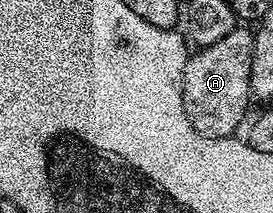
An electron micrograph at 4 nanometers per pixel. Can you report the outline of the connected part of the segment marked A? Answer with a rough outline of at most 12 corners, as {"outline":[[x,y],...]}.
{"outline":[[251,30],[193,50],[184,64],[190,125],[235,136],[250,104]]}

